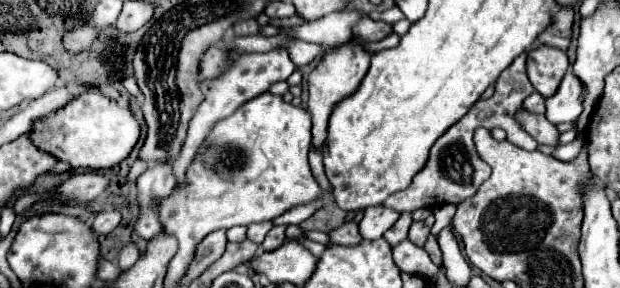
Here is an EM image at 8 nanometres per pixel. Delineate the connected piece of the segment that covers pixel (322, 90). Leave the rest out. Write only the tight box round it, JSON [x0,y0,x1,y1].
[307,38,371,150]

